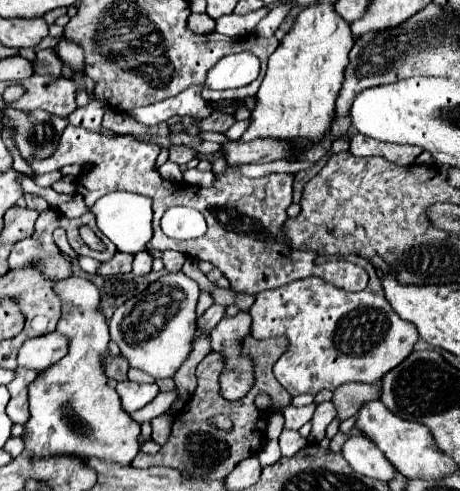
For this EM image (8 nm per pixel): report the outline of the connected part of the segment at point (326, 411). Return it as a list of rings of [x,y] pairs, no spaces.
[[[321,403],[317,405],[315,413],[313,413],[313,419],[311,419],[311,435],[307,437],[307,441],[313,441],[313,443],[319,443],[323,437],[325,437],[325,429],[327,425],[335,419],[335,407],[333,403]]]

